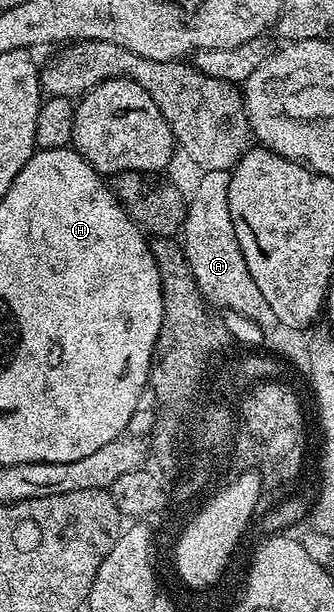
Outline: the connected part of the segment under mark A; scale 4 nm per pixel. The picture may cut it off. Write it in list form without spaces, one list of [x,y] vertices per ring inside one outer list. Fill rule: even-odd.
[[[177,149],[166,169],[167,179],[184,196],[185,218],[182,229],[182,247],[191,272],[198,282],[199,290],[217,307],[224,306],[230,312],[246,316],[263,326],[275,323],[272,309],[267,305],[262,290],[250,275],[242,254],[234,224],[230,219],[229,208],[229,171],[208,171],[198,178],[196,165],[187,161],[185,152]]]

